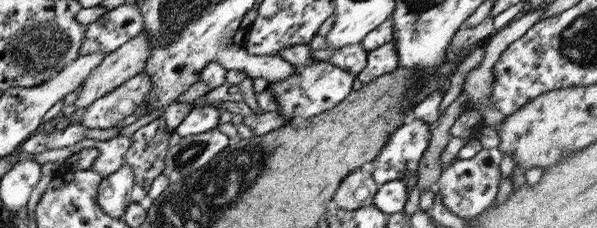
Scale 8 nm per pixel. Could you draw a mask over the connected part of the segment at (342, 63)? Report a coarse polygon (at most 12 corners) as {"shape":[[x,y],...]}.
{"shape":[[363,43],[310,50],[317,61],[358,75],[367,64]]}

